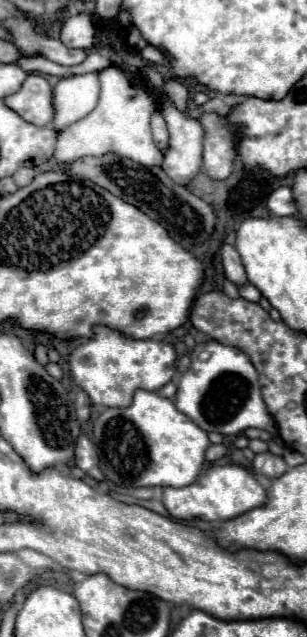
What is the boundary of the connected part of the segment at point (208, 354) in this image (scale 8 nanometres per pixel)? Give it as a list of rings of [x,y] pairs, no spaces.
[[[208,341],[196,345],[190,359],[192,365],[180,377],[174,397],[174,405],[176,409],[180,409],[180,413],[192,417],[192,421],[196,421],[196,425],[200,425],[200,429],[204,429],[206,433],[216,431],[230,437],[240,435],[248,427],[258,427],[272,435],[276,433],[272,415],[268,413],[260,395],[258,373],[242,351],[222,345],[218,341]]]

